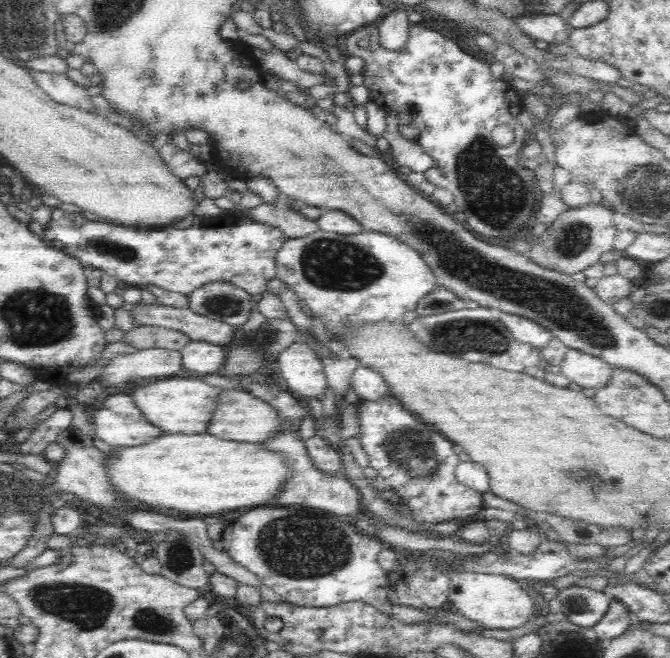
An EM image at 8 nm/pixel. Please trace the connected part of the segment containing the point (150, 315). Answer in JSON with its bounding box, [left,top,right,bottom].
[129,300,237,347]

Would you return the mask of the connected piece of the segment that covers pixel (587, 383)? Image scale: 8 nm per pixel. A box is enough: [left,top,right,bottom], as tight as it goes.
[555,348,610,388]

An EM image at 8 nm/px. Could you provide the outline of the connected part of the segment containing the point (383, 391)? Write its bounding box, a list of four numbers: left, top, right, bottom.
[350,365,389,400]

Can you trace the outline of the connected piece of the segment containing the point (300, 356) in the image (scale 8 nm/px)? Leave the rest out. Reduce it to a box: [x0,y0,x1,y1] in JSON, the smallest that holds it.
[277,339,328,401]

